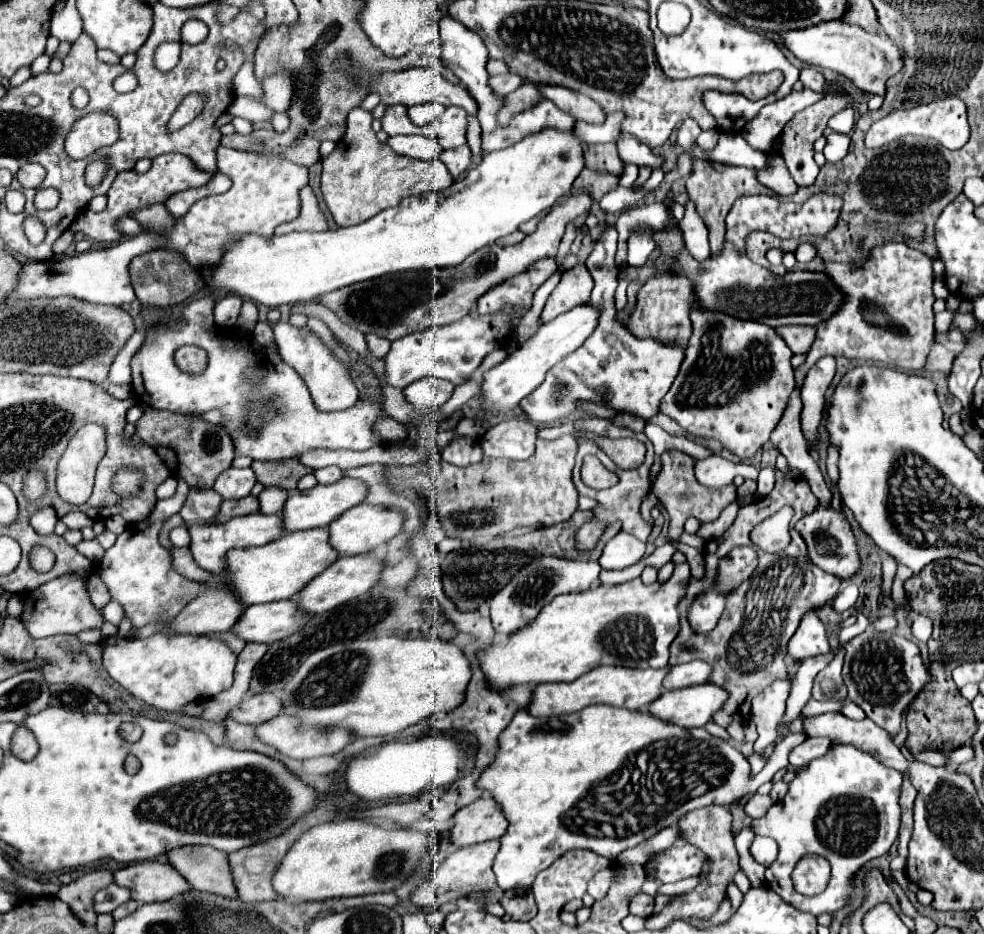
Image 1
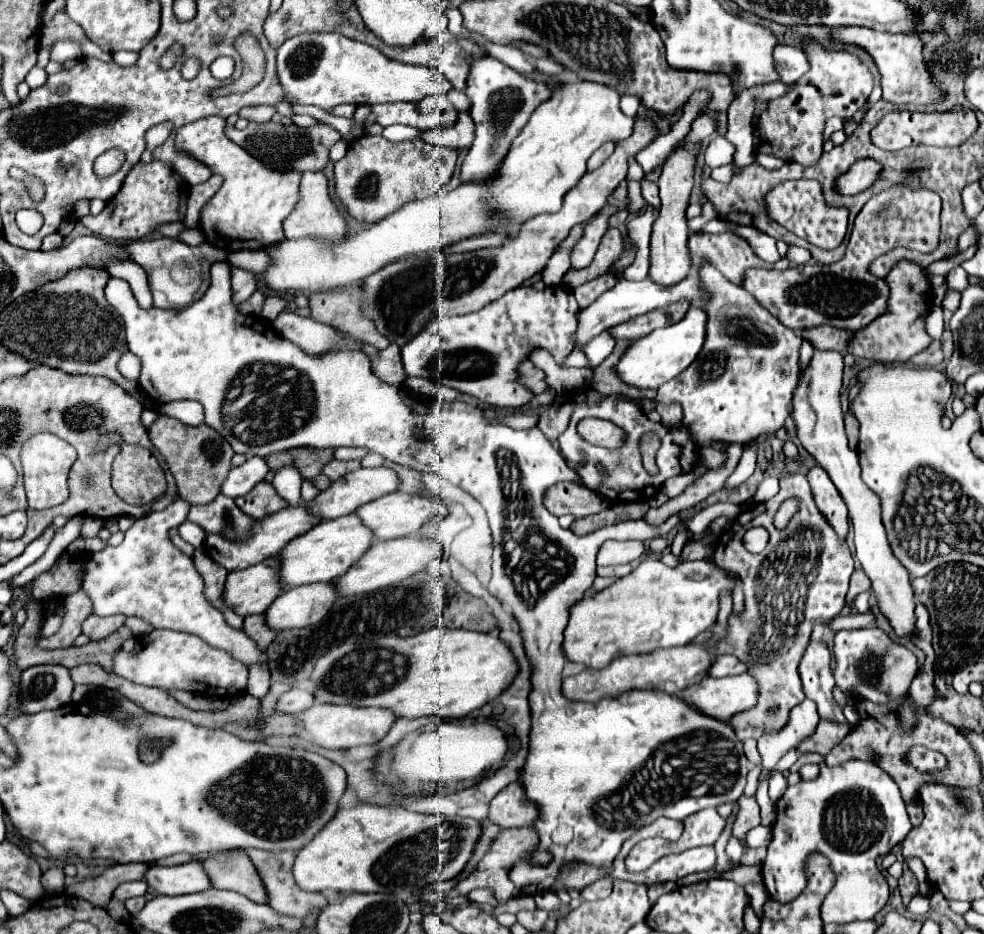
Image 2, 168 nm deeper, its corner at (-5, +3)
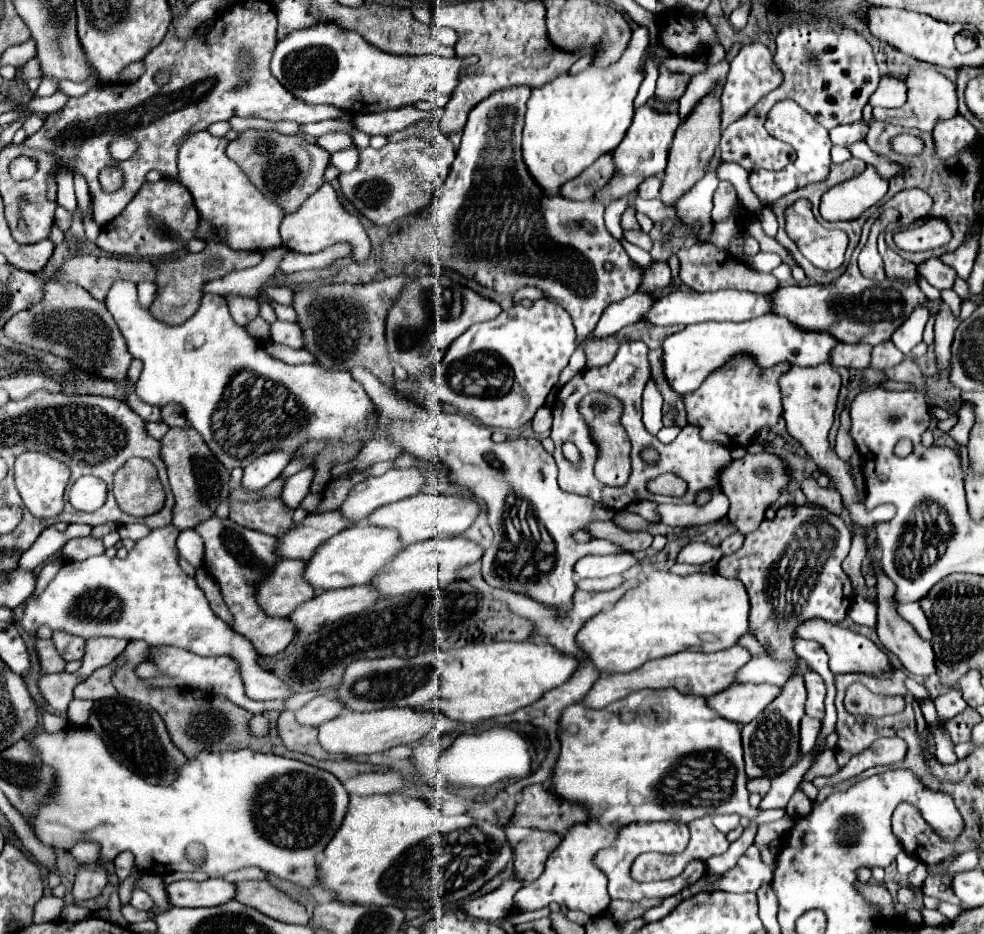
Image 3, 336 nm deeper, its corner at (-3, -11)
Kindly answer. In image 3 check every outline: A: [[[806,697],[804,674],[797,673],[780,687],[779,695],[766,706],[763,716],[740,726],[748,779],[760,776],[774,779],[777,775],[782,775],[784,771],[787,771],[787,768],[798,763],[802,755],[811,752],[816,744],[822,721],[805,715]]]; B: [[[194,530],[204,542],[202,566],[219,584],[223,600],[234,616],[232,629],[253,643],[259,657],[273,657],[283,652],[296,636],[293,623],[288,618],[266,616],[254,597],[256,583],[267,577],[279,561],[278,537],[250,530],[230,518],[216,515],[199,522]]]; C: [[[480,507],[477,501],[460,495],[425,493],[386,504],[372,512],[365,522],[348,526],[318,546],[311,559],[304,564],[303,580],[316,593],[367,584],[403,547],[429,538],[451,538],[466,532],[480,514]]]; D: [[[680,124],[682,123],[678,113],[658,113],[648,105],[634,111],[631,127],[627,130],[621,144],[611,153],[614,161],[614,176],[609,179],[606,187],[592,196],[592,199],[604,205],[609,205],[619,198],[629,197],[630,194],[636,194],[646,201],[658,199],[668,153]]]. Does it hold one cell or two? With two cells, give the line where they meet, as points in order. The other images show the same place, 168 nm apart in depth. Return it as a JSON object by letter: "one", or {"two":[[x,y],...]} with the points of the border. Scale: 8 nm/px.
{"A":{"two":[[804,714],[799,720],[798,726],[798,750],[802,754]]},"B":"one","C":{"two":[[365,522],[379,527],[392,528],[404,546]]},"D":{"two":[[661,174],[648,176],[637,187],[636,194]]}}

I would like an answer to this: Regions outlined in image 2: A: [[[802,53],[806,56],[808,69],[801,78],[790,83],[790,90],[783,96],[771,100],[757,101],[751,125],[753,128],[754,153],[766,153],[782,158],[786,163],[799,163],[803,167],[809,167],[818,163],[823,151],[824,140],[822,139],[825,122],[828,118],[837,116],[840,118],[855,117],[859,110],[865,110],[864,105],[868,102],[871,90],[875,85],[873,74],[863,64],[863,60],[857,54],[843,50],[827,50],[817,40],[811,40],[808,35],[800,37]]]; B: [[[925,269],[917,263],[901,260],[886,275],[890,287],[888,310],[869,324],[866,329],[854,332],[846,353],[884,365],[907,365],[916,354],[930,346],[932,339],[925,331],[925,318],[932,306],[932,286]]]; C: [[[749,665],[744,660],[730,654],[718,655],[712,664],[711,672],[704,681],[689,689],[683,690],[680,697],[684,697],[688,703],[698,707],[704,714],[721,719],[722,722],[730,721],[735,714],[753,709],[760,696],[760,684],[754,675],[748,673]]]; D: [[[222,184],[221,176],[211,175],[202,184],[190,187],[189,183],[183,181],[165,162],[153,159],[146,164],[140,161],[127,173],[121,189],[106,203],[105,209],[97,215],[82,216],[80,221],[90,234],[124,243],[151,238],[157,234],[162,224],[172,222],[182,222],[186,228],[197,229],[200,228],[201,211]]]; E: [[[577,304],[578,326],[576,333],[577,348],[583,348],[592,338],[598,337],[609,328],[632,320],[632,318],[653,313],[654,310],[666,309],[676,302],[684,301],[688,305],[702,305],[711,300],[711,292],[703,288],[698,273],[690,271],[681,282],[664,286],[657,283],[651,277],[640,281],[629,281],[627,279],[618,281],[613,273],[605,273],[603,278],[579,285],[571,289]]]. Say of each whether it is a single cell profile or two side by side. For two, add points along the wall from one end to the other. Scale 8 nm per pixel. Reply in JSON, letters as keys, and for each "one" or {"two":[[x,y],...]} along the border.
{"A":"one","B":"one","C":{"two":[[747,673],[743,672],[720,677],[708,676]]},"D":{"two":[[190,187],[187,195],[184,222]]},"E":{"two":[[618,282],[602,293],[590,305],[579,311]]}}

